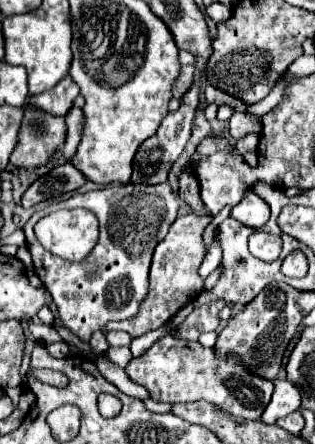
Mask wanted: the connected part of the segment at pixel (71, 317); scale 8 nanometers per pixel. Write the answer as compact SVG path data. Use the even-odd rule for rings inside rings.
M169 183L159 185L107 185L89 193L75 193L71 199L45 207L23 225L27 247L33 257L35 273L47 285L53 303L57 305L61 325L77 335L81 341L89 341L95 331L103 331L109 321L123 321L137 313L141 299L147 295L149 265L155 247L165 239L171 223L177 217L179 201ZM83 207L91 209L99 219L99 241L93 251L81 263L63 261L47 253L33 235L33 225L47 213L57 209Z

